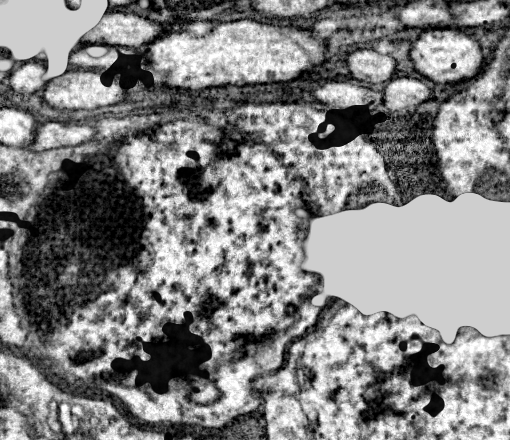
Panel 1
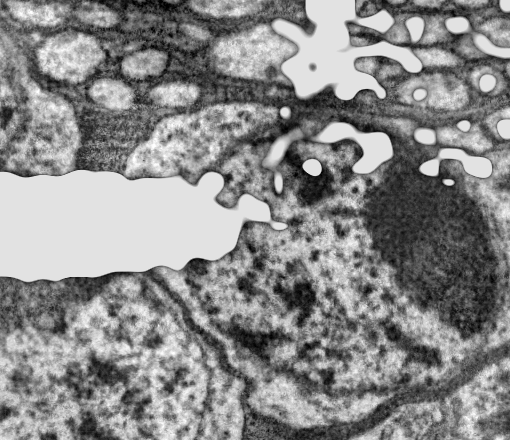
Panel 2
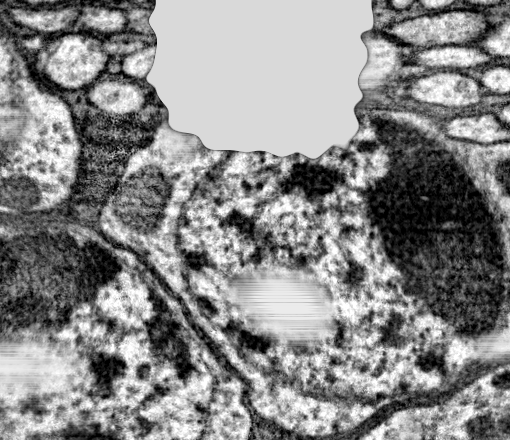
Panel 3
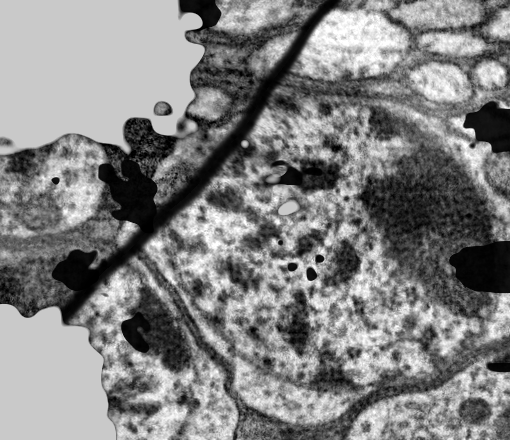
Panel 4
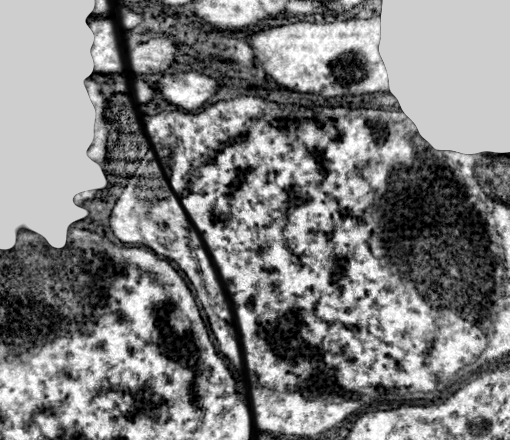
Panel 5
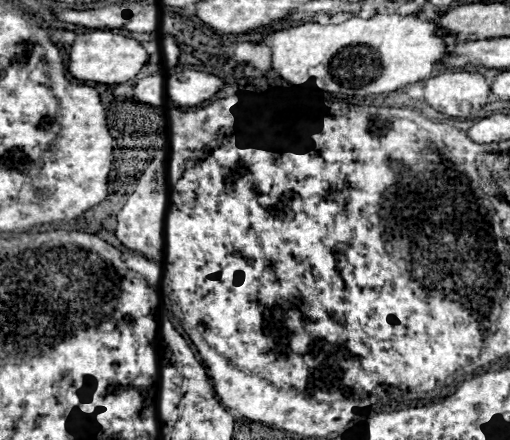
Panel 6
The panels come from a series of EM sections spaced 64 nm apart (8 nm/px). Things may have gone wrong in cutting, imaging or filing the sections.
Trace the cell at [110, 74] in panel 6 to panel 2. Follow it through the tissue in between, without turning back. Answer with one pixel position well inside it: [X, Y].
[70, 57]

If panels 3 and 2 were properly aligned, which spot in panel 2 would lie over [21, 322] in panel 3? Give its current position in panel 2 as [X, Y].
[17, 328]

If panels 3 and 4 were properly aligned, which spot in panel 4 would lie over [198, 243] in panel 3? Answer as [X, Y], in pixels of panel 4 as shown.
[190, 224]

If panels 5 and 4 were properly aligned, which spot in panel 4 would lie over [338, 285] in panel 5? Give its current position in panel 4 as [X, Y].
[345, 270]

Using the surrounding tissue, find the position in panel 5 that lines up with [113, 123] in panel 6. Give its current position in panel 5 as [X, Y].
[115, 115]

